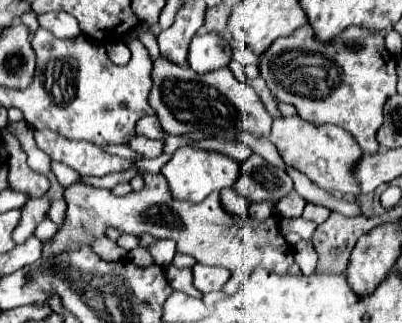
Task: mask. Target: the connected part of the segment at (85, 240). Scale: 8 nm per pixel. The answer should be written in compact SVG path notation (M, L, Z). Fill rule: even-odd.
M152 175L152 185L144 185L140 191L132 191L130 195L124 197L116 197L108 189L94 189L88 185L74 183L66 189L64 199L68 203L66 221L58 229L58 233L44 243L42 257L58 255L66 249L88 245L90 239L102 237L106 227L116 227L118 231L130 235L150 233L158 239L172 239L176 241L178 253L190 255L202 265L226 267L230 271L230 281L224 285L224 291L228 295L232 295L250 277L254 267L272 269L280 275L300 273L300 267L294 263L290 245L280 235L278 217L270 217L266 221L240 223L222 209L218 193L210 193L202 203L182 203L172 199L166 179ZM204 259L214 259L214 261L204 261Z

